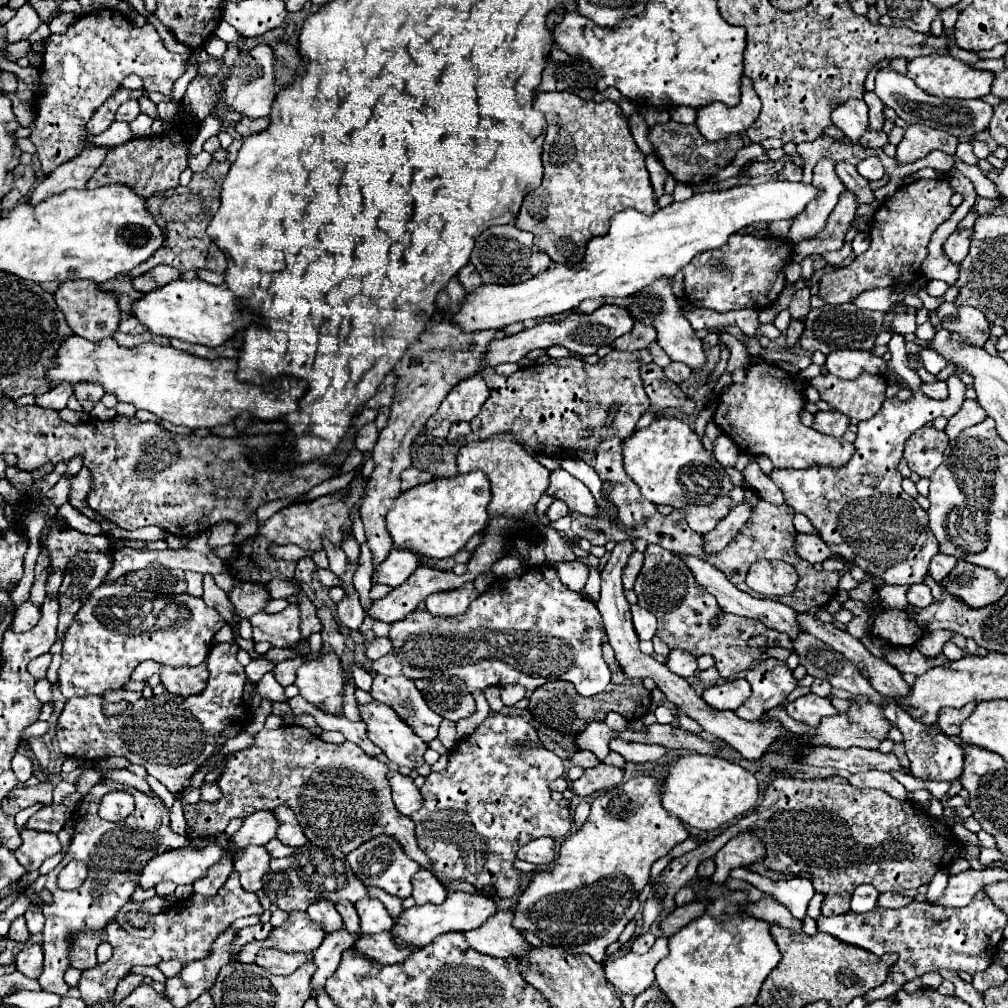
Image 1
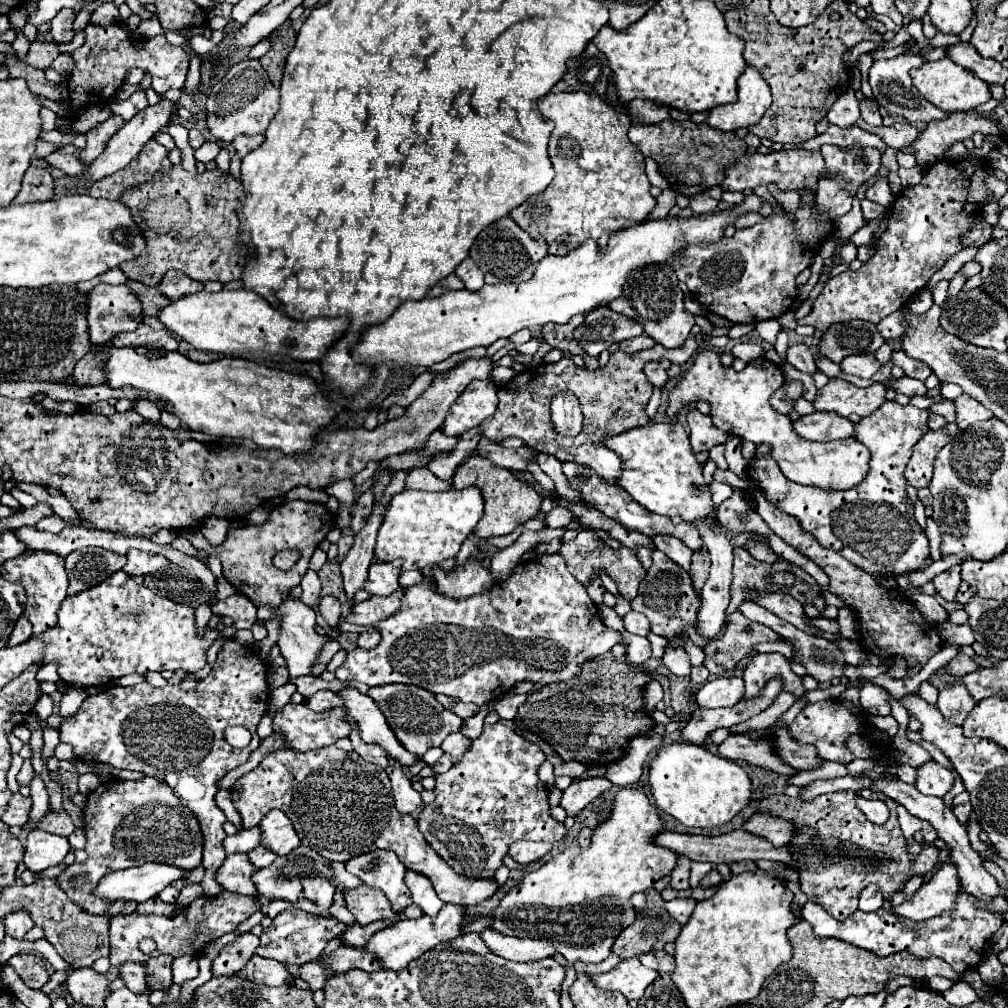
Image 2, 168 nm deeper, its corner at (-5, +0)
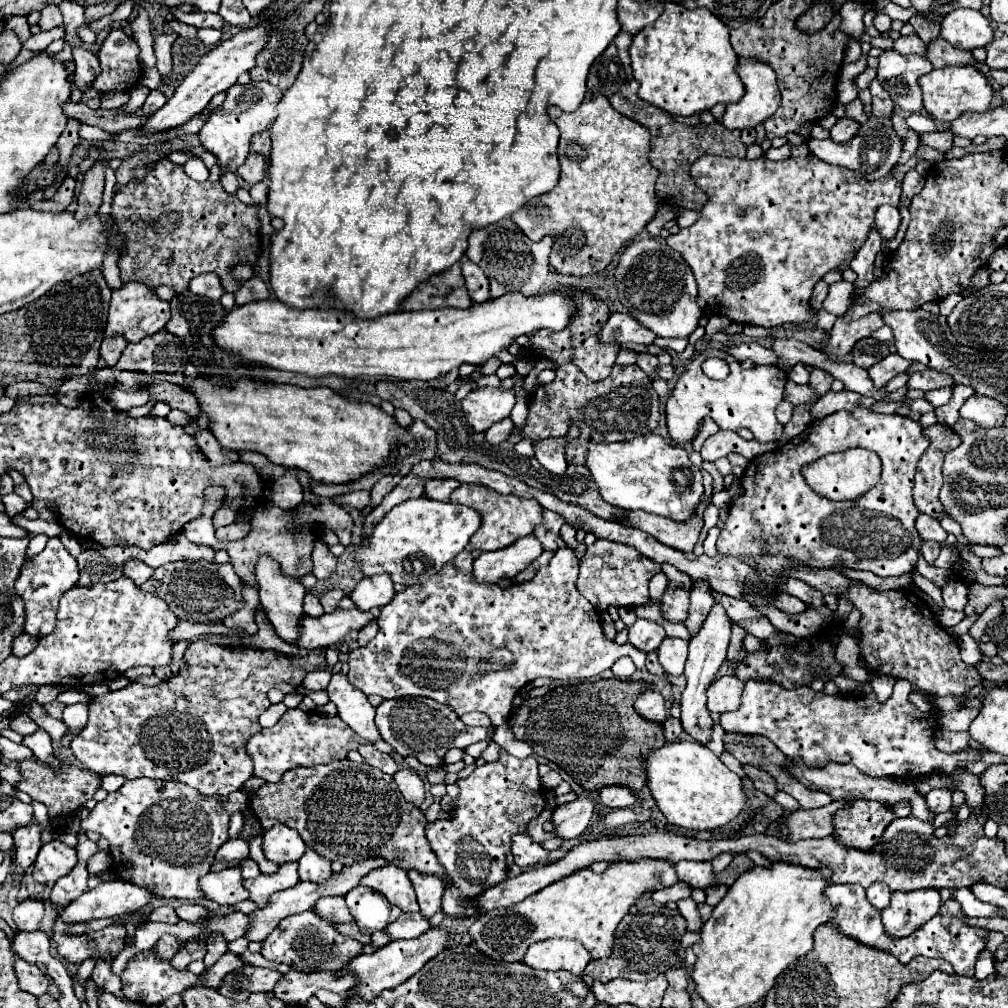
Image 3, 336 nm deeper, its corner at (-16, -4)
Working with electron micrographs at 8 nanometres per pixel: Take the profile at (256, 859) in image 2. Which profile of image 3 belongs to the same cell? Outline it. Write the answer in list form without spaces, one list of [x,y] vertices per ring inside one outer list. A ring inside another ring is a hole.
[[[252,858],[242,860],[240,868],[242,868],[242,876],[244,878],[256,878],[256,876],[260,876],[260,868],[258,868],[258,864]]]

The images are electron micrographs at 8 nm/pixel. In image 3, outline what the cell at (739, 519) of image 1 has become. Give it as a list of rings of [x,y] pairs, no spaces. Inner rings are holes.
[[[696,582],[690,594],[688,618],[684,622],[690,636],[696,636],[696,632],[700,630],[700,624],[704,624],[712,606],[714,606],[714,598],[710,596],[710,586],[706,582]]]

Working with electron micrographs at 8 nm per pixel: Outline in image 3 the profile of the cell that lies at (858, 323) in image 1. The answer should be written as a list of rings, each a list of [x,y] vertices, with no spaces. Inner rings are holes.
[[[864,338],[860,340],[854,350],[852,350],[852,358],[854,358],[854,364],[860,366],[860,368],[870,368],[872,364],[884,360],[884,356],[888,356],[890,350],[888,350],[888,344],[884,342],[878,342],[874,338]]]

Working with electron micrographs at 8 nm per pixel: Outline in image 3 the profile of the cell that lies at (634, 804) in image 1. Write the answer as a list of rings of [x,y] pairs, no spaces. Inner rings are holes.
[[[638,860],[638,862],[612,862],[606,872],[594,874],[590,868],[566,876],[542,892],[536,892],[514,904],[512,908],[496,908],[480,914],[468,928],[474,946],[496,962],[520,962],[530,944],[546,938],[574,938],[584,944],[594,960],[612,952],[614,932],[618,922],[630,906],[646,892],[666,888],[678,882],[674,866],[666,860]]]

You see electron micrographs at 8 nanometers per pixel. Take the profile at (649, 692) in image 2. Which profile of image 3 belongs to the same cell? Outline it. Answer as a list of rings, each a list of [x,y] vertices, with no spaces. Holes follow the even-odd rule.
[[[652,690],[642,692],[638,696],[634,708],[642,718],[646,718],[650,722],[658,722],[658,724],[662,724],[666,720],[666,714],[668,714],[664,698],[658,692],[652,692]]]

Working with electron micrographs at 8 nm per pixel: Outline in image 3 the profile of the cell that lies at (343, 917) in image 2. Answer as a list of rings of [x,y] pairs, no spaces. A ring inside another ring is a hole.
[[[328,896],[328,898],[320,898],[314,908],[312,908],[320,918],[334,922],[334,924],[344,924],[344,922],[352,922],[352,916],[348,912],[348,906],[344,902],[342,896]]]

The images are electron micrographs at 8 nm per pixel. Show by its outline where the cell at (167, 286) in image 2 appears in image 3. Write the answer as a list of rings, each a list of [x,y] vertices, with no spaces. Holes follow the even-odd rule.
[[[202,274],[202,276],[192,278],[190,290],[196,292],[198,296],[208,298],[208,300],[214,300],[214,298],[220,300],[222,294],[224,294],[224,288],[220,284],[220,278],[218,276],[212,276],[212,274]]]

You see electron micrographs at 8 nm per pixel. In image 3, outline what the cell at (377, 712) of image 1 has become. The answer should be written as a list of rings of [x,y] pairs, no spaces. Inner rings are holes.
[[[338,672],[332,674],[332,680],[326,688],[328,698],[336,704],[338,716],[362,738],[376,742],[380,740],[380,732],[374,724],[374,706],[368,702],[368,696],[354,688],[348,678]]]

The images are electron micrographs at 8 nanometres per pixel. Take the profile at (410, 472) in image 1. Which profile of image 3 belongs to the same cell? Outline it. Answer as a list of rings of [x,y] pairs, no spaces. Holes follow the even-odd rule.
[[[438,478],[438,480],[428,480],[428,484],[424,486],[424,496],[432,498],[432,500],[440,500],[440,502],[448,502],[452,490],[456,490],[460,486],[458,480],[452,478]]]

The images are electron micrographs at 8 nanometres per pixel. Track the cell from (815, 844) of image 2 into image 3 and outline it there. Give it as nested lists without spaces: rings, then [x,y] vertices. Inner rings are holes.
[[[850,800],[852,804],[834,816],[834,838],[852,848],[870,850],[892,822],[894,812],[880,802]]]

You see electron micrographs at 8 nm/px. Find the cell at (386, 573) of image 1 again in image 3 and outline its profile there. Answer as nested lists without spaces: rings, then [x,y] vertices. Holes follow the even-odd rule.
[[[378,574],[372,578],[362,578],[358,586],[352,590],[350,600],[358,610],[372,610],[372,608],[382,608],[394,598],[394,582],[386,574]]]

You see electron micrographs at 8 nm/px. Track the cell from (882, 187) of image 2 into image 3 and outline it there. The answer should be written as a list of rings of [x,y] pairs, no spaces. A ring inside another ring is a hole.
[[[888,204],[880,206],[876,210],[876,224],[874,226],[880,232],[884,242],[892,240],[896,236],[896,232],[898,232],[898,226],[900,226],[900,212],[898,212],[898,208],[888,206]]]

